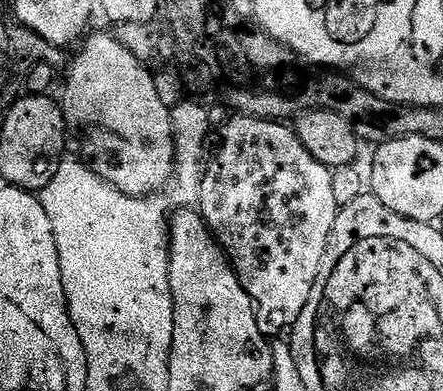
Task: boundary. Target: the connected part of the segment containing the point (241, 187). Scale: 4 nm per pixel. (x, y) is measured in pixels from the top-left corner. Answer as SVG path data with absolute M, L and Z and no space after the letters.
M228 118L221 128L223 148L203 172L197 204L199 214L226 253L245 293L249 293L264 316L271 315L261 323L261 330L268 337L274 337L278 331L286 332L294 327L297 317L301 317L309 301L309 293L313 293L335 218L341 213L333 197L332 168L321 165L321 161L317 161L309 149L301 145L294 130L285 126L282 122L269 119Z

